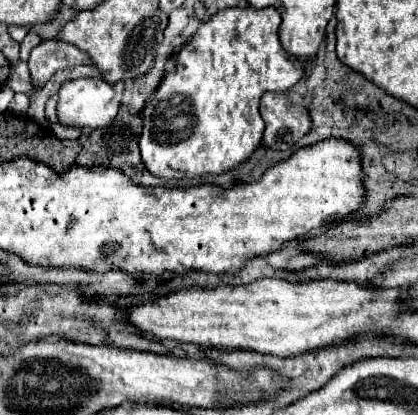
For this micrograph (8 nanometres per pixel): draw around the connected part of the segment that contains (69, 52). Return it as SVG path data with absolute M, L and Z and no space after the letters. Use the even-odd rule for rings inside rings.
M51 39L51 41L41 41L31 51L27 65L31 71L31 83L35 87L43 87L53 77L53 73L83 65L83 63L91 63L83 51L79 51L77 47L65 41Z

